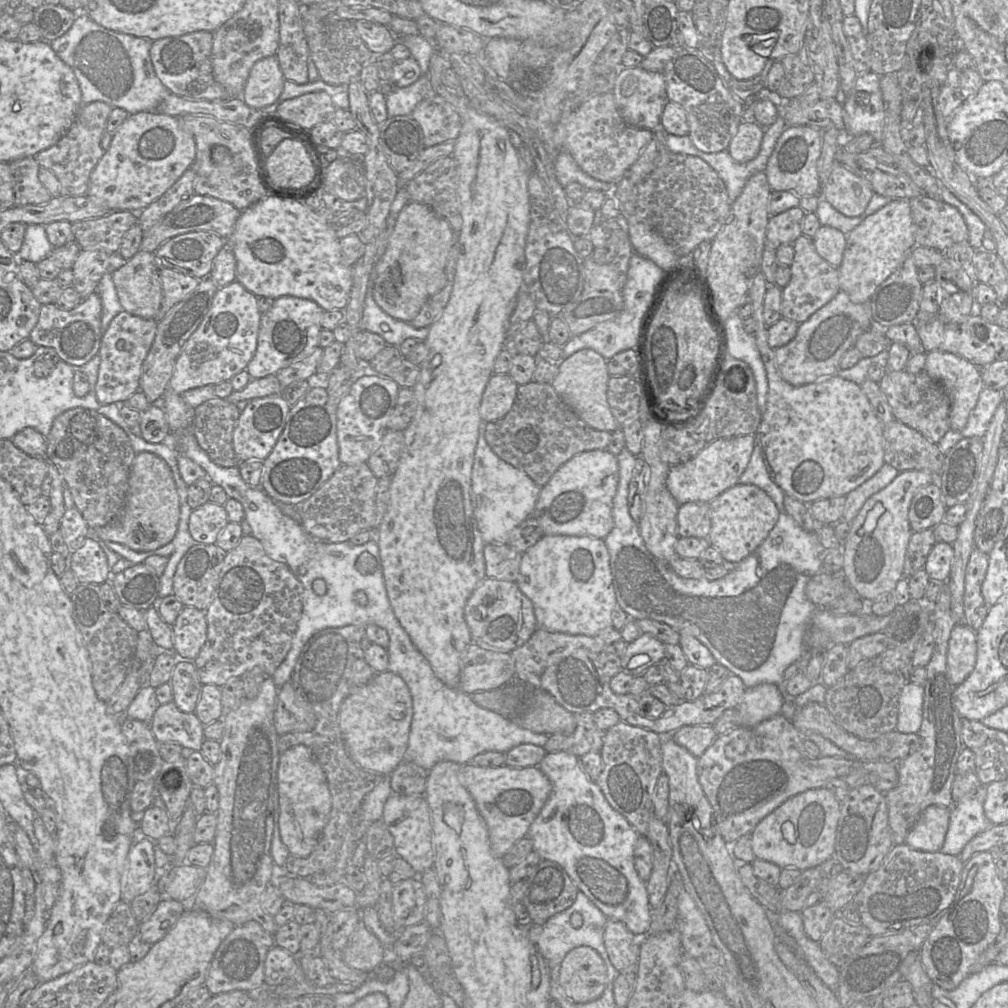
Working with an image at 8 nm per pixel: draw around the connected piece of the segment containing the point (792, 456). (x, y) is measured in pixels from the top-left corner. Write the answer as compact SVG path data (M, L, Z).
M760 270L754 277L748 295L752 299L752 317L757 323L754 334L768 381L766 408L755 433L759 438L761 455L771 479L784 491L808 505L818 499L846 496L871 478L885 463L884 425L876 416L873 407L862 391L861 385L844 379L837 374L816 382L793 386L786 382L778 368L775 349L768 343L768 327L763 317L764 296L767 282Z

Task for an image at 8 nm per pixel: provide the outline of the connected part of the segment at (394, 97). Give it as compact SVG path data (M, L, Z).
M421 75L407 87L395 87L386 96L388 117L411 115L417 104L424 99L423 86L427 80L428 75Z

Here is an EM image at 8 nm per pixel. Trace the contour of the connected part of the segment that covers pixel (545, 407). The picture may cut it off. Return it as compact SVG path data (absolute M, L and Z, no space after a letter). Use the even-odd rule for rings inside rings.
M530 381L518 385L515 402L503 418L486 423L485 439L495 454L524 471L542 488L576 454L606 449L611 432L590 427L564 403L551 384Z

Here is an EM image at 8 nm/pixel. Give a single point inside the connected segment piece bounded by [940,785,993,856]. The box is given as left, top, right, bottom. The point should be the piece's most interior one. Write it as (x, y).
(967, 817)

